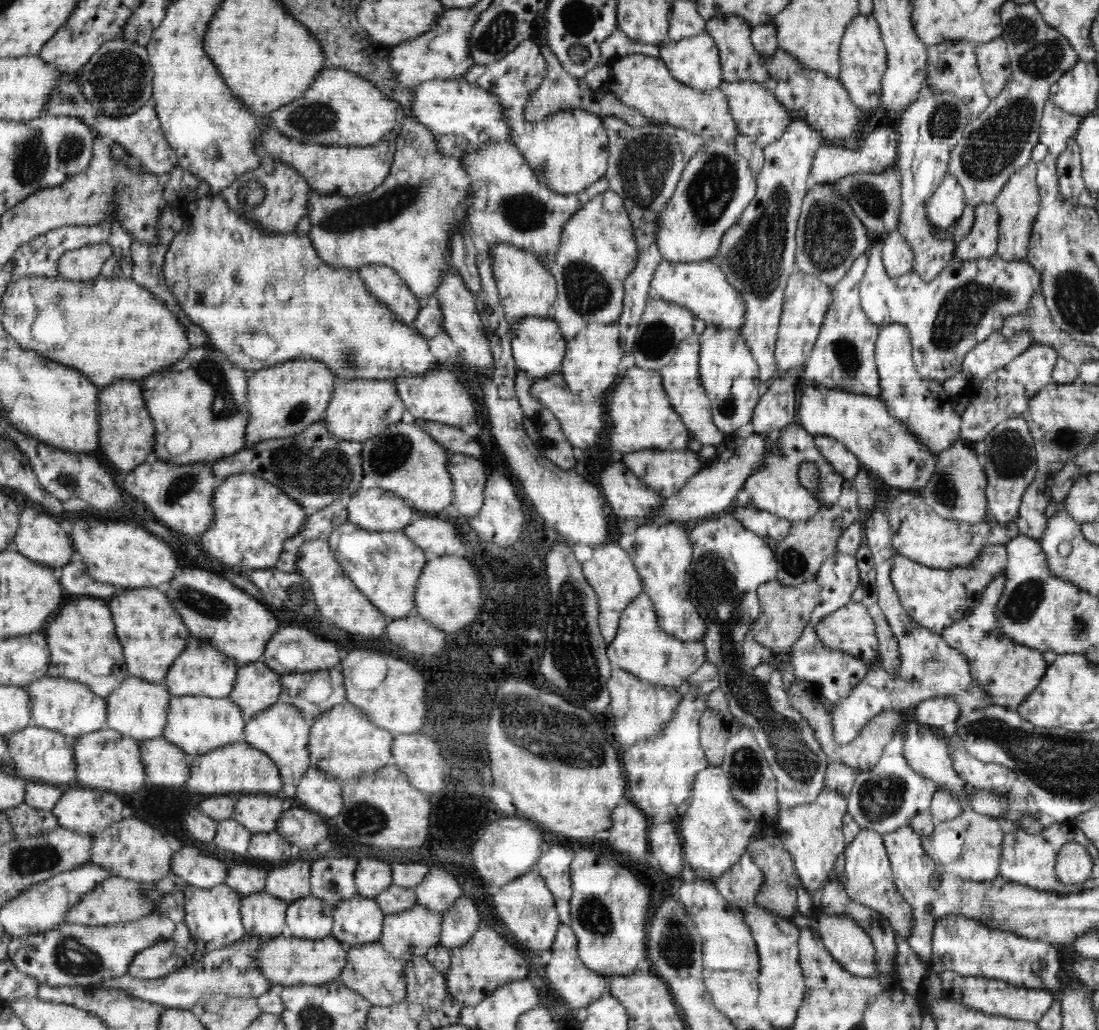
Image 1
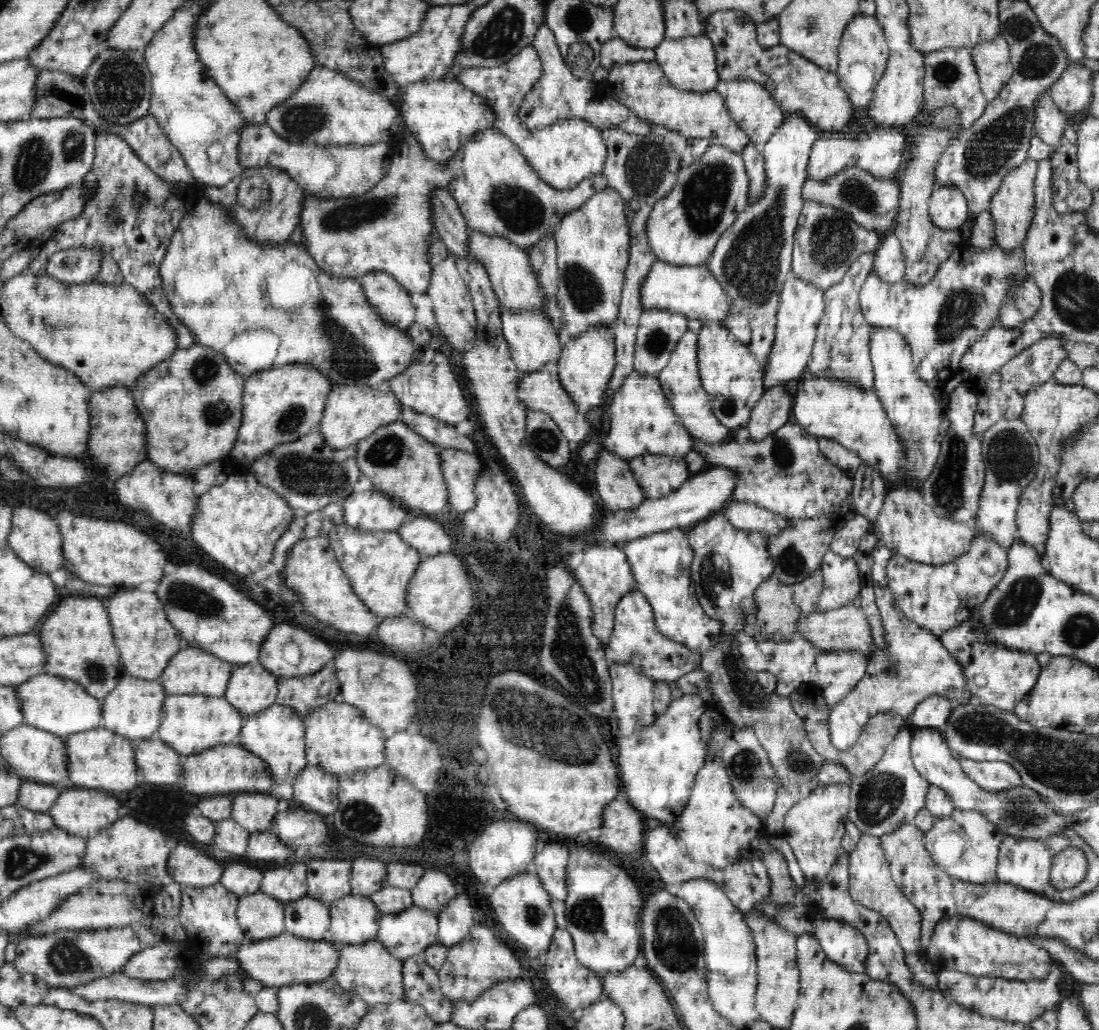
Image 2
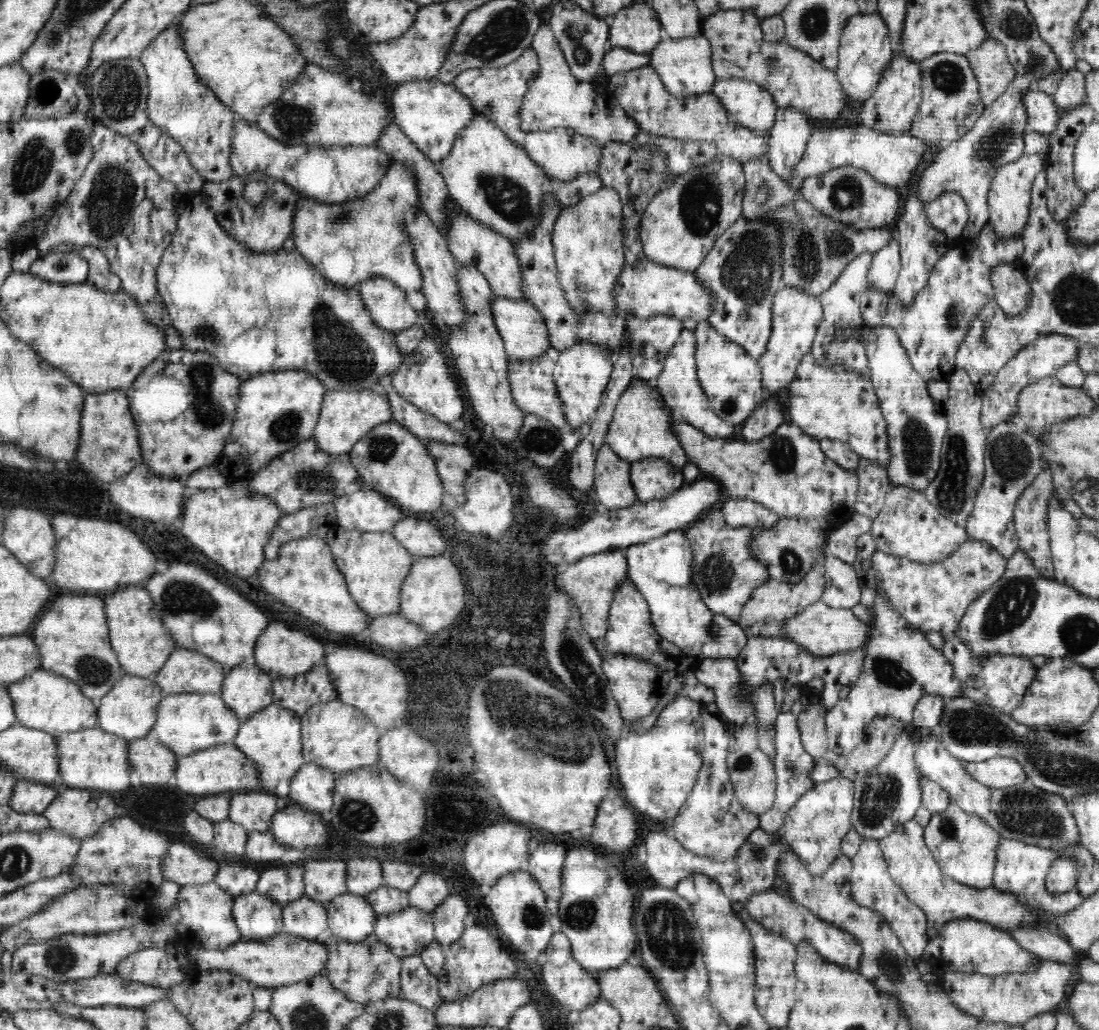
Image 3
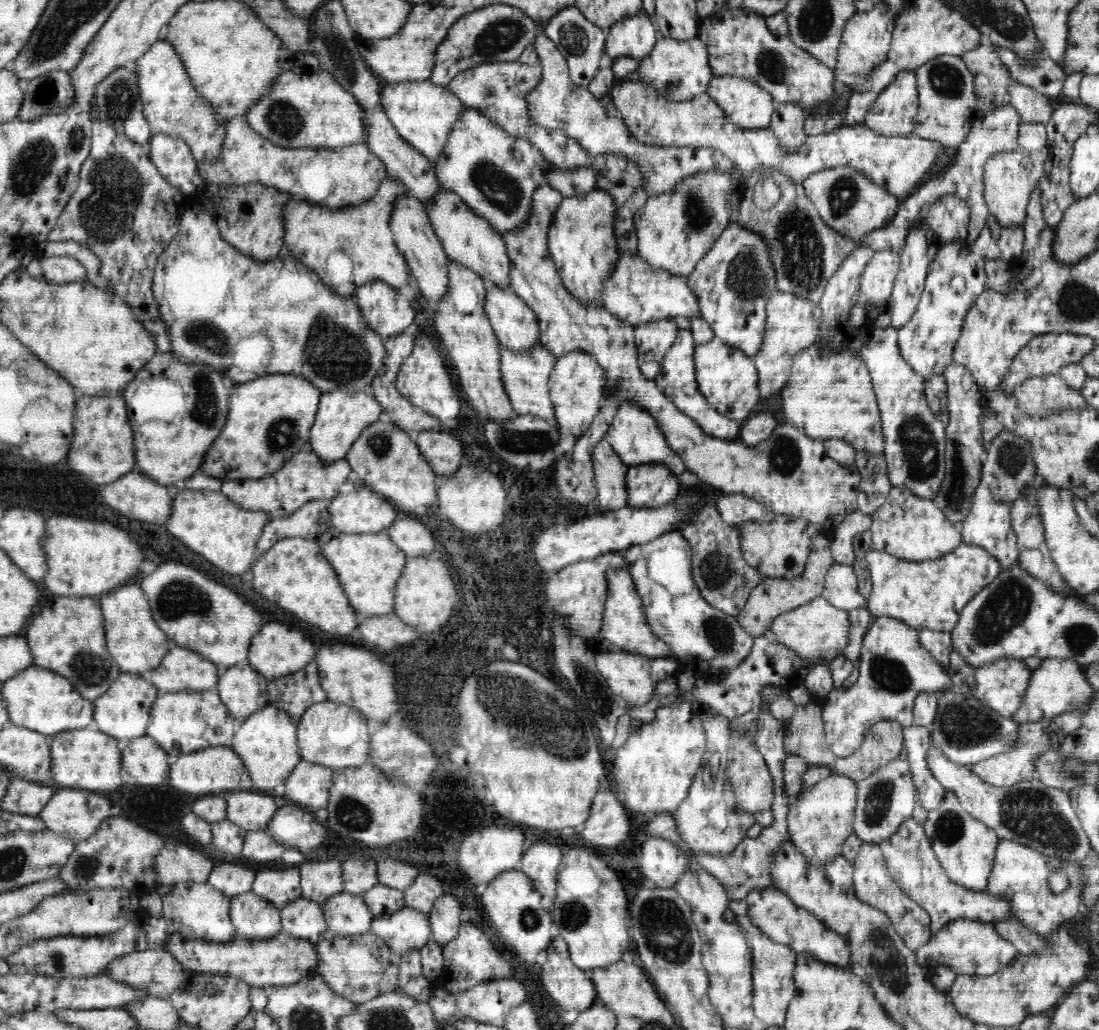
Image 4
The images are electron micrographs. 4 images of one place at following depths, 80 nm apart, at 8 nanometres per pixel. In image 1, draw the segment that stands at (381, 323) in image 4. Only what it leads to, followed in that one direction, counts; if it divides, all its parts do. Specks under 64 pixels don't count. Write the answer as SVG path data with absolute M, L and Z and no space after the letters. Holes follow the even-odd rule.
M372 264L359 269L360 279L378 301L383 302L406 325L413 325L419 313L420 300L406 282L386 264Z

